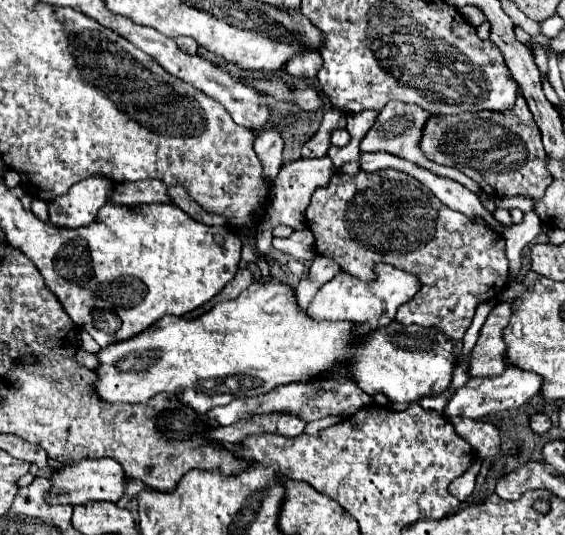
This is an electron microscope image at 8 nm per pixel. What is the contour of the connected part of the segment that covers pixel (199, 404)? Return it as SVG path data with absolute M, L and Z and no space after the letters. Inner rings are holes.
M243 245L241 258L246 262L254 262L262 269L262 277L252 283L246 291L242 291L234 301L218 303L212 311L204 313L198 319L186 321L174 315L166 315L156 321L150 329L126 339L116 341L114 345L100 349L98 369L94 391L98 397L110 405L116 403L144 403L156 393L172 393L180 403L190 405L198 413L206 413L212 407L226 405L228 399L222 395L222 387L226 379L238 379L236 393L226 393L232 397L238 395L260 395L268 393L278 385L292 383L292 381L308 381L312 377L326 377L336 369L338 361L348 363L348 369L354 381L370 395L384 393L392 403L412 403L420 401L422 397L438 395L450 387L452 371L456 355L452 353L452 341L434 327L420 327L410 325L402 327L392 321L388 327L382 327L368 335L360 343L352 343L352 327L348 323L330 323L330 321L312 321L306 317L304 311L298 309L298 301L294 291L288 285L270 279L270 268L267 261L256 255L256 247Z

